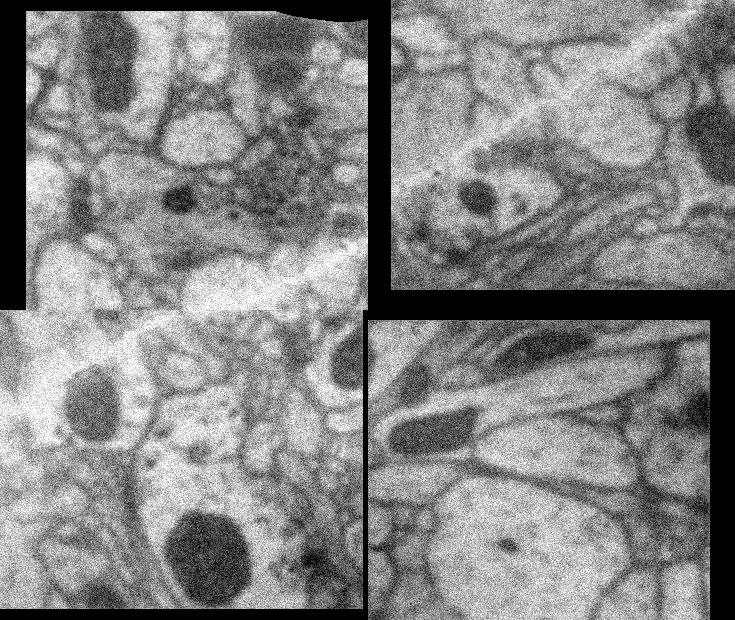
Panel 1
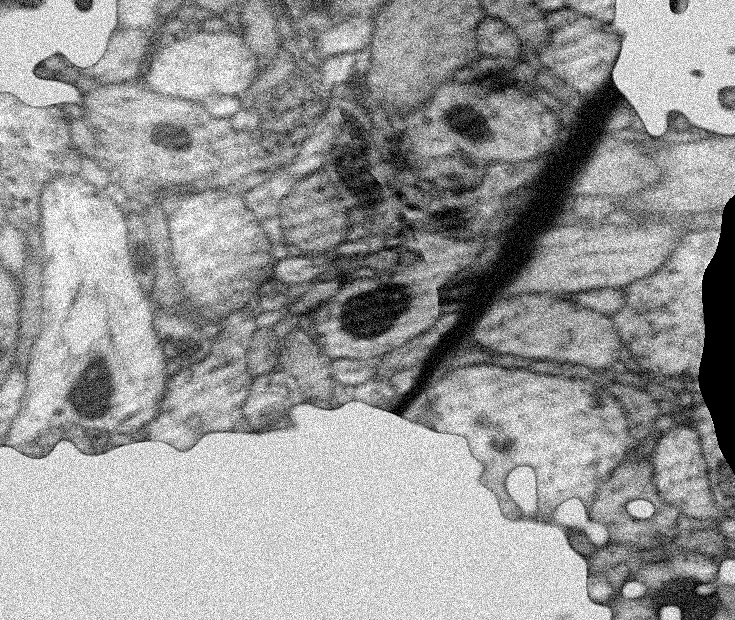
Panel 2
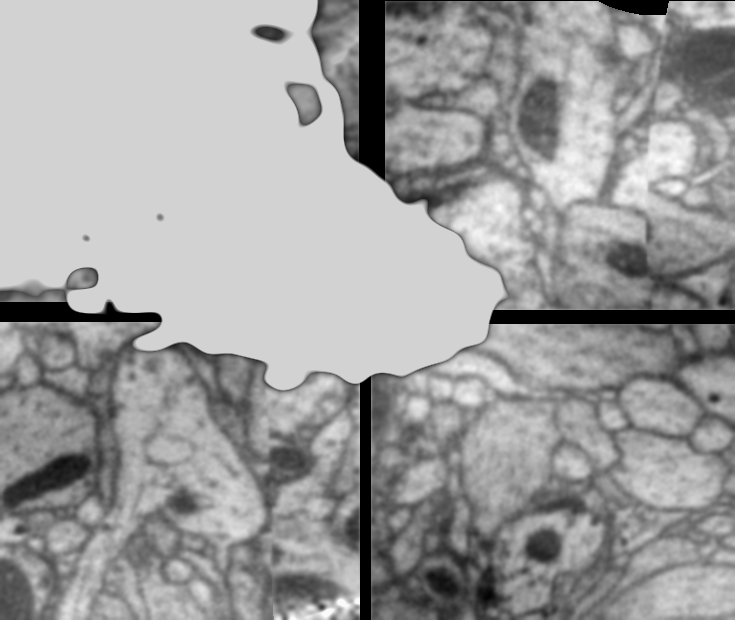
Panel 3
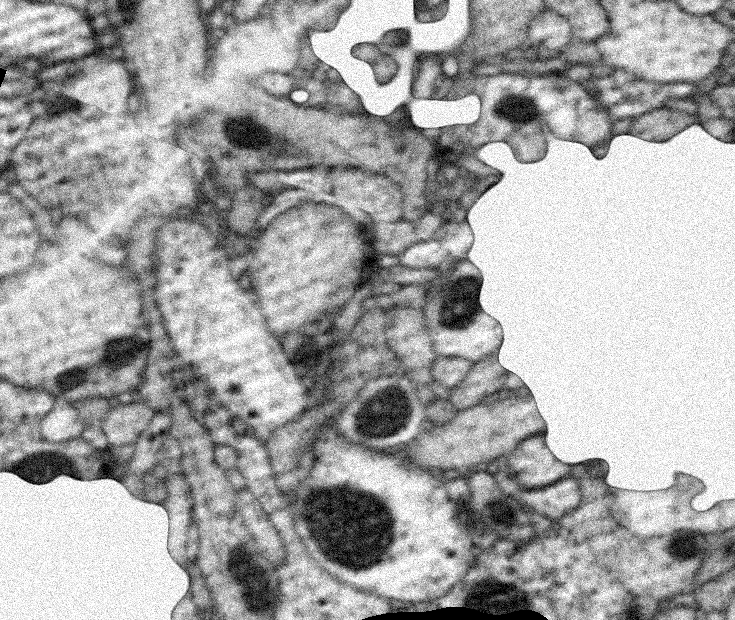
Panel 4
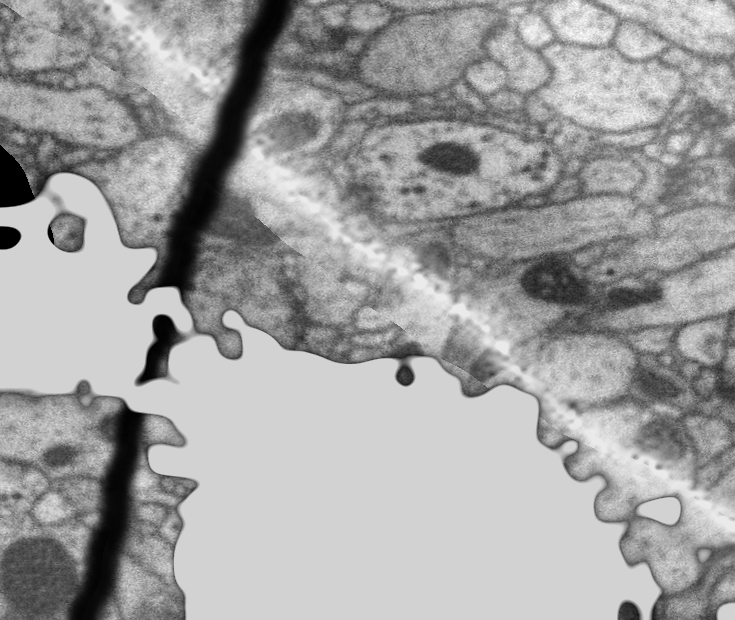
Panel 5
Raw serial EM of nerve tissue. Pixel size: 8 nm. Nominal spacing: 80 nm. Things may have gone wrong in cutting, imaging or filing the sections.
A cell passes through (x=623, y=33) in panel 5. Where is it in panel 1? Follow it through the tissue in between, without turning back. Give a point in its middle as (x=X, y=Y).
(x=672, y=103)

